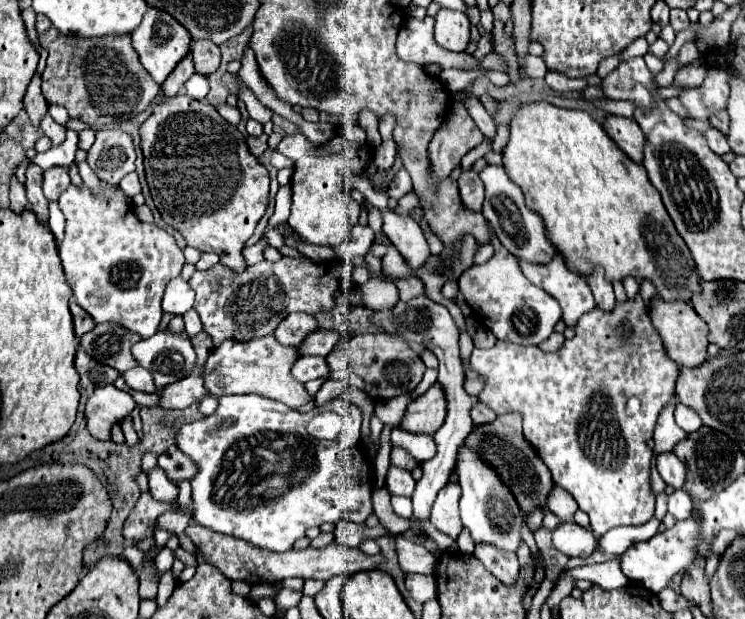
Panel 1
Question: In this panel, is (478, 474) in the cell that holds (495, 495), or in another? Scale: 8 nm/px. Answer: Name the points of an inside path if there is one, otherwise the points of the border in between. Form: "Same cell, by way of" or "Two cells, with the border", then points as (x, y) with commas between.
Same cell, by way of (485, 484)

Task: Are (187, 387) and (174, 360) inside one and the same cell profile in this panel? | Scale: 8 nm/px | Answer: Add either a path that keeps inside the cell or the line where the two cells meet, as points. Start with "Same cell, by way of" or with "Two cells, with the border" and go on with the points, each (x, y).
Two cells, with the border (159, 391), (162, 391), (166, 386), (172, 385), (174, 382), (179, 382), (182, 378), (191, 376), (196, 371)

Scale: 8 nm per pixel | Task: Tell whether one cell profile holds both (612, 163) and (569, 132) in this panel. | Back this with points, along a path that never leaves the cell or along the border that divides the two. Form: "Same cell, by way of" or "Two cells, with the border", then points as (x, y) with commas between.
Same cell, by way of (588, 150)

